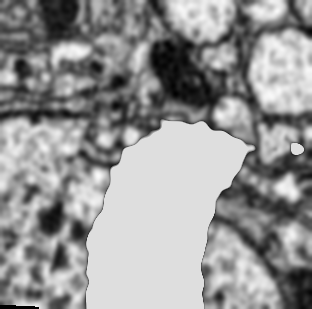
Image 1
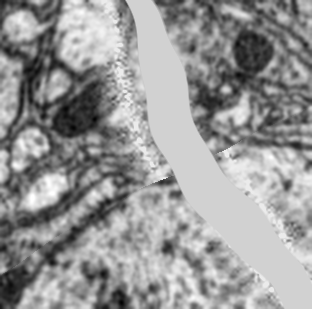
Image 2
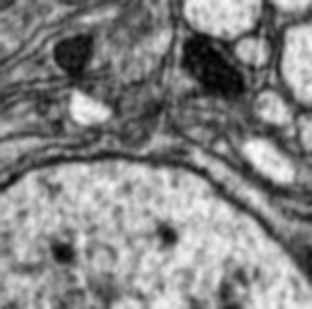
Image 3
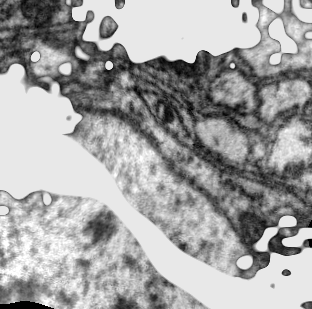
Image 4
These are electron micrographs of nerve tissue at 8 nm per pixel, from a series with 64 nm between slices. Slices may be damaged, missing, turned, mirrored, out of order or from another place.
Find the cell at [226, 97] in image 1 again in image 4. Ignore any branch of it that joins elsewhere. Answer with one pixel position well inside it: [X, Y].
[226, 89]

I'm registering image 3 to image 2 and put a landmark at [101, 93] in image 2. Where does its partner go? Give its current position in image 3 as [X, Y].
[203, 61]

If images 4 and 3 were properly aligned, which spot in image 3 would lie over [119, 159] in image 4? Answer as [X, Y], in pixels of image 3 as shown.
[167, 192]

